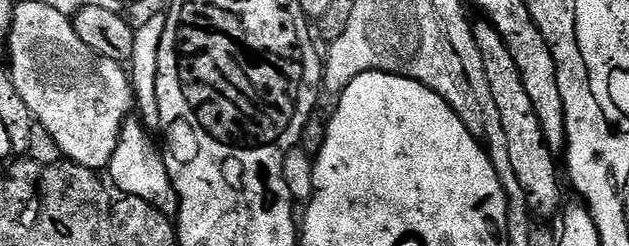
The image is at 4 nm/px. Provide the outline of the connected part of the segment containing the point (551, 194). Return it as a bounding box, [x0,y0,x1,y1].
[474,20,564,220]

